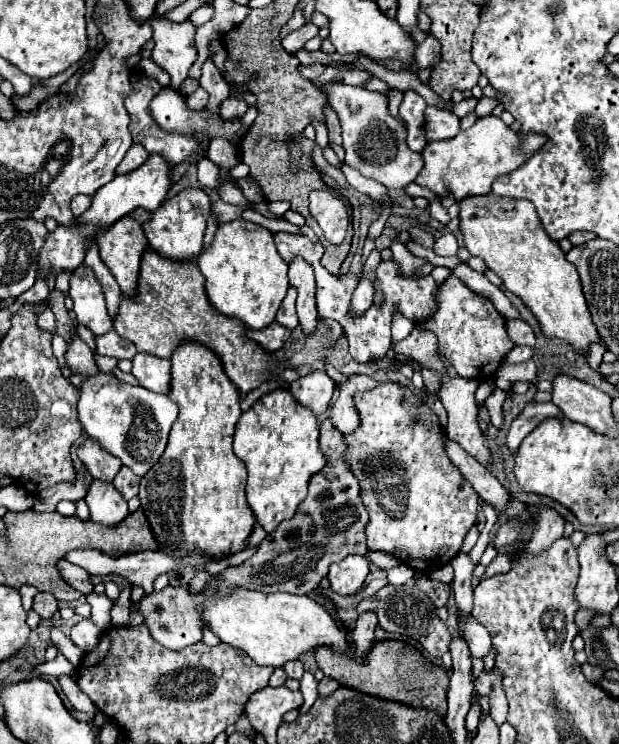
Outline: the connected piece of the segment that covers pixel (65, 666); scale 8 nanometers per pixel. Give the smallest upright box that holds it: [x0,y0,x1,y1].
[27,649,75,680]

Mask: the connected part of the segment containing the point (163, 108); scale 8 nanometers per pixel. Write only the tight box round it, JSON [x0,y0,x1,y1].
[151,88,239,138]

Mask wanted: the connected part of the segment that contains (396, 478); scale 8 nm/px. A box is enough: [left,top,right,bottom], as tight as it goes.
[343,382,479,572]

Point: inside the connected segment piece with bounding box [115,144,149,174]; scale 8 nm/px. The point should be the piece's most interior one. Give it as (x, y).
(136, 156)

